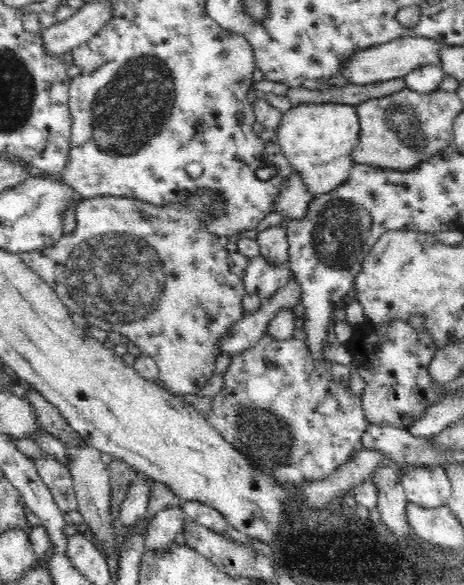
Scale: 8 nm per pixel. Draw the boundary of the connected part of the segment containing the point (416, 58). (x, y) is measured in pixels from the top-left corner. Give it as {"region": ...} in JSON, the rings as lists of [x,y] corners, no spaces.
{"region":[[[426,37],[399,38],[391,43],[384,43],[354,55],[347,64],[343,76],[352,84],[367,84],[404,78],[420,67],[441,66],[440,51],[448,47],[448,43],[441,43],[439,40],[427,39]]]}

